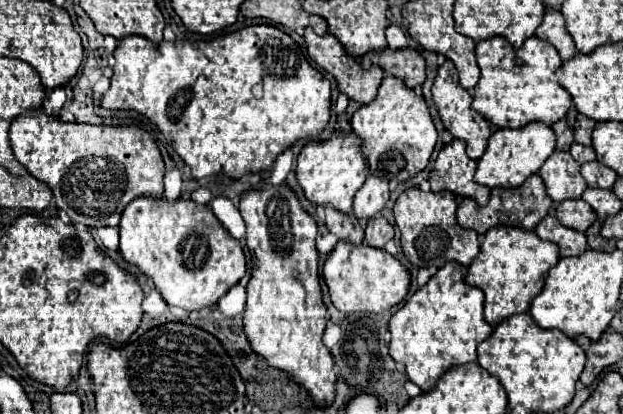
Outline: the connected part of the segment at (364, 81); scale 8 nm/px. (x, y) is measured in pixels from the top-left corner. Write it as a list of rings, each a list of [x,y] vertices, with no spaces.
[[[308,26],[308,28],[304,30],[304,38],[306,38],[306,46],[308,46],[310,58],[312,58],[320,68],[324,68],[326,72],[330,72],[330,74],[336,78],[340,92],[348,94],[350,100],[356,100],[356,102],[360,102],[360,104],[368,104],[368,102],[372,102],[372,98],[376,98],[378,86],[380,86],[380,82],[382,82],[382,78],[384,78],[384,70],[382,70],[380,66],[370,66],[368,70],[364,70],[364,68],[360,66],[360,62],[346,52],[346,48],[338,42],[336,36],[332,36],[332,34],[318,36],[318,34],[312,30],[312,26]]]

